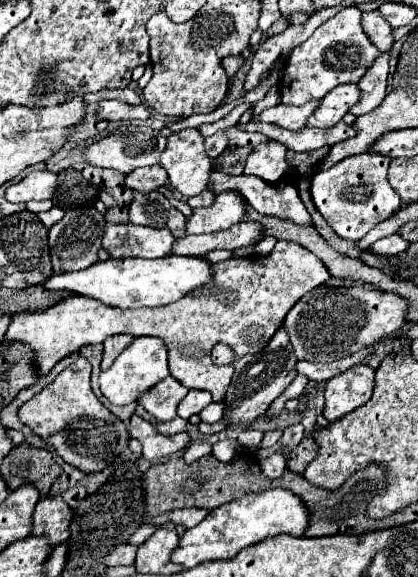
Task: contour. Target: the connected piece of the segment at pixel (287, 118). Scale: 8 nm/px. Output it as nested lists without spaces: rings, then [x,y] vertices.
[[[321,101],[305,103],[303,107],[275,105],[275,107],[265,109],[261,115],[253,115],[251,119],[261,121],[261,123],[271,123],[271,125],[277,125],[277,127],[283,127],[289,131],[299,131],[299,129],[305,129],[305,121],[315,111],[317,103],[321,103]]]

